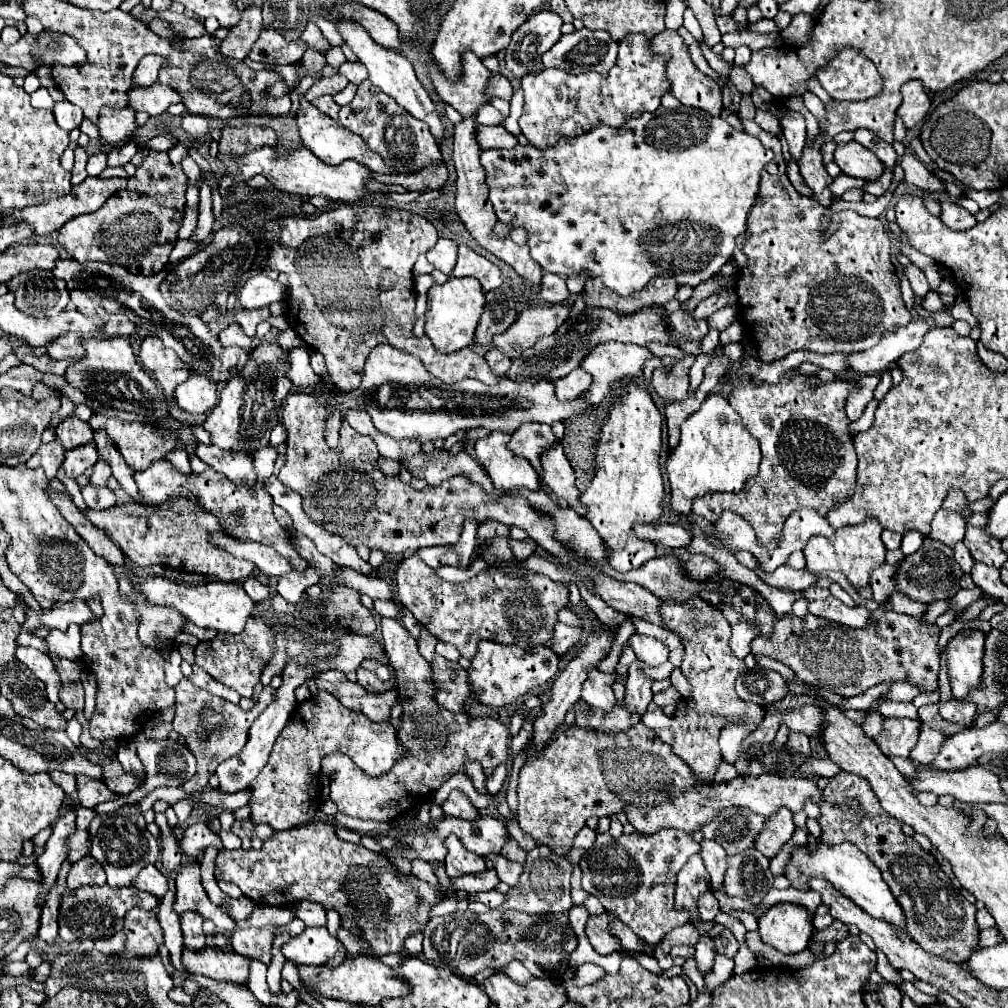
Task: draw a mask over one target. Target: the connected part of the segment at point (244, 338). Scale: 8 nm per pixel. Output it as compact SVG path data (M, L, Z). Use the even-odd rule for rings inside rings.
M230 323L226 329L222 329L220 335L218 335L218 339L220 339L220 343L222 343L224 347L238 345L238 347L242 347L242 349L246 349L246 351L252 351L252 349L256 347L256 341L250 339L250 337L242 331L242 327L240 327L238 323Z

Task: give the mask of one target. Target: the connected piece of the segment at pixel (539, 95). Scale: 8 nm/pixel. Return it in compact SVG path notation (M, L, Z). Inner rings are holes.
M628 35L624 41L618 43L618 59L616 65L608 73L582 73L572 75L564 69L544 69L536 75L528 73L522 77L522 91L524 91L524 113L518 119L520 129L530 145L538 149L548 149L552 143L558 141L560 135L576 137L580 133L586 133L596 125L596 121L602 121L606 125L622 125L622 121L638 111L656 111L660 105L660 97L668 91L668 81L664 77L664 65L668 57L654 55L648 49L648 37L644 35Z

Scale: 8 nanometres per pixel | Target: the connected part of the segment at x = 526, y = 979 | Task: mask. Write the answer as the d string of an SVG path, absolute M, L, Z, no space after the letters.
M510 961L506 967L508 967L508 969L504 969L504 973L506 973L514 983L518 983L520 987L524 987L524 985L528 985L528 983L532 981L532 973L528 973L528 969L524 969L522 961Z

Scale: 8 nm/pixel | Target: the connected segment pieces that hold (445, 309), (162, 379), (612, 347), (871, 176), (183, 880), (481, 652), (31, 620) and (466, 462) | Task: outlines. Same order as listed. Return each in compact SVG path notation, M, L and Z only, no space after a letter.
M450 277L442 285L434 285L428 291L428 311L426 311L426 335L440 353L452 353L462 347L472 345L474 331L484 311L484 293L474 277Z
M146 337L140 345L138 357L160 383L166 399L174 399L174 389L190 377L186 369L180 369L178 355L172 349L166 349L158 337Z
M604 343L596 345L582 361L582 367L594 377L588 393L588 401L592 405L600 405L604 397L612 393L624 379L636 379L644 371L644 363L652 359L652 351L640 345L626 343Z
M856 141L838 143L834 151L834 163L842 169L842 173L850 177L860 177L866 181L878 179L884 171L884 165L880 165L880 159L870 149L862 147Z
M196 861L184 863L182 867L176 869L176 901L174 901L174 911L184 913L184 911L196 911L204 915L204 919L212 919L216 925L218 933L232 933L236 929L236 923L224 915L208 897L206 889L202 887L202 877L200 877L200 865Z
M480 641L478 653L472 659L468 669L468 679L472 689L478 691L478 701L490 707L502 707L512 703L520 695L528 693L530 689L546 683L558 671L558 655L544 645L534 645L530 649L522 649L518 645L500 645L496 641Z
M56 601L50 609L32 609L30 605L24 605L26 611L26 619L22 623L22 631L36 631L40 627L56 627L60 631L64 631L70 623L76 625L84 625L84 623L92 623L98 617L92 613L92 609L88 607L86 601Z
M442 449L442 451L432 451L430 455L434 457L432 463L424 465L424 457L422 457L422 453L418 453L410 459L404 459L404 465L412 471L414 477L426 479L428 485L432 485L432 487L440 485L444 479L448 479L452 475L464 473L472 481L478 481L478 485L482 485L486 493L500 495L500 491L492 489L492 481L488 481L488 475L484 473L482 465L478 461L474 461L466 451L462 451L458 455L450 455Z

